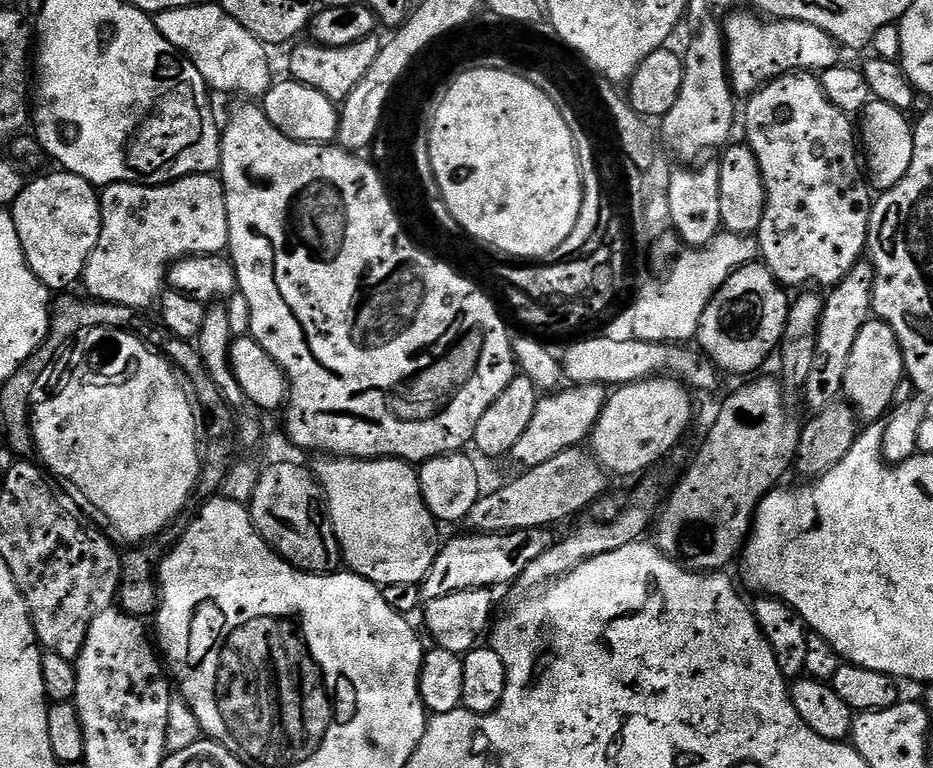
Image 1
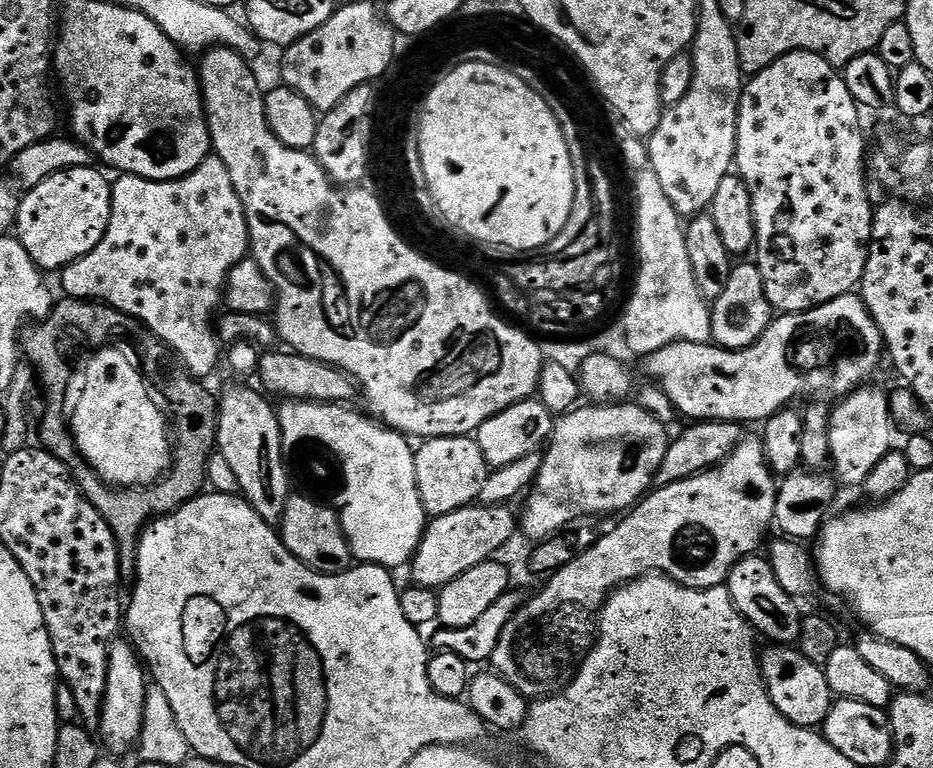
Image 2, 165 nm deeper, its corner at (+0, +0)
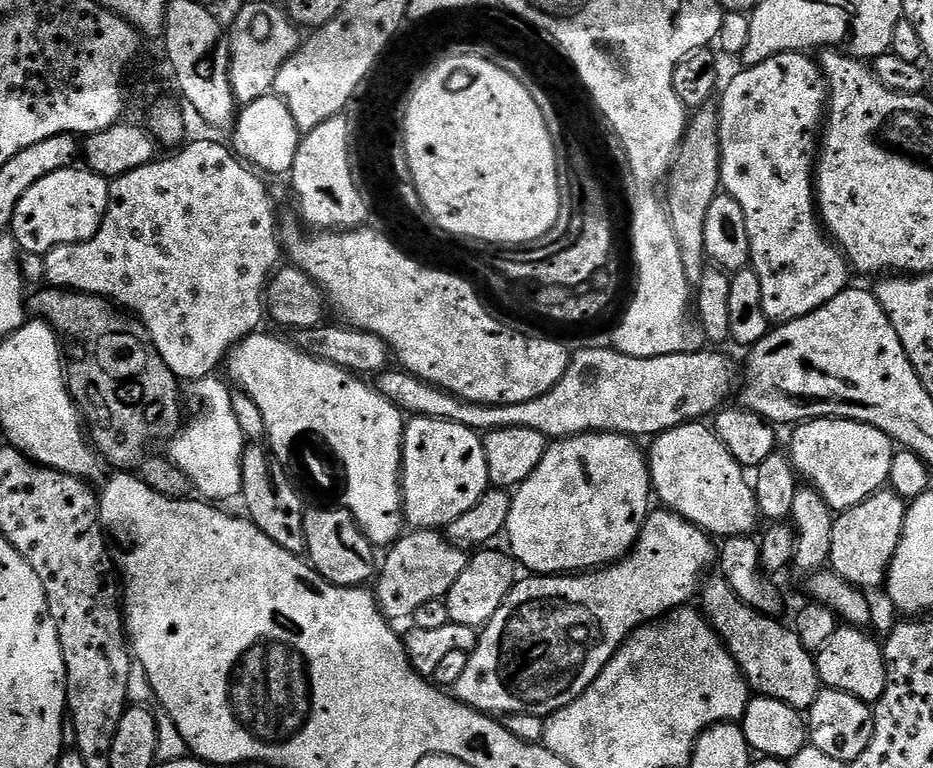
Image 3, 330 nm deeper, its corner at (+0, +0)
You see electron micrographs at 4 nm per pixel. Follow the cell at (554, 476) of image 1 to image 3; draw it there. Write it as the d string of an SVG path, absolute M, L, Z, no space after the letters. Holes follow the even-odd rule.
M440 530L409 531L401 535L387 552L388 557L385 560L383 557L378 568L374 595L380 603L381 612L392 622L407 621L414 614L414 610L422 606L422 602L447 597L450 586L458 582L458 574L466 570L470 559L469 553L461 545L452 543Z

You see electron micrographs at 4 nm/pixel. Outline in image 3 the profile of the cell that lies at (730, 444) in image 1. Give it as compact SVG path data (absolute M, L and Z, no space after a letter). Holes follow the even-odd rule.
M653 511L649 515L631 552L624 559L617 560L614 564L589 570L583 574L532 574L527 577L529 580L524 580L524 578L517 579L511 594L505 598L504 605L488 619L487 624L483 625L482 631L479 633L476 641L476 648L470 653L466 662L466 671L462 674L462 678L458 678L458 682L454 686L456 699L461 700L464 704L469 704L471 708L477 708L480 712L495 714L500 718L513 716L514 714L534 714L535 716L545 718L551 717L558 710L570 706L570 702L574 702L587 690L594 682L594 678L598 678L598 674L602 674L606 662L610 662L610 658L614 658L614 654L619 650L621 644L633 632L643 628L645 624L651 624L661 618L667 617L675 609L685 607L691 601L688 599L695 592L697 595L701 591L702 579L700 580L700 575L711 564L713 567L717 563L718 548L714 543L713 537L703 532L698 526L691 524L686 518L679 516L677 512L659 511Z

